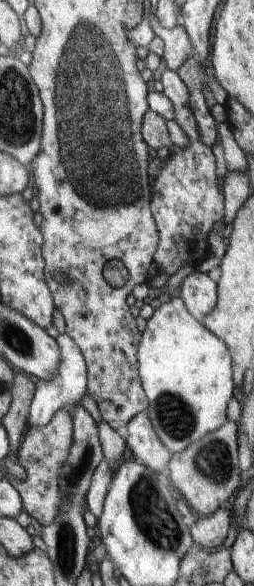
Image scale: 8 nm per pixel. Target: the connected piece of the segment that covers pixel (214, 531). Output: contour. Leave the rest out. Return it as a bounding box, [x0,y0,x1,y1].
[190,508,231,549]

